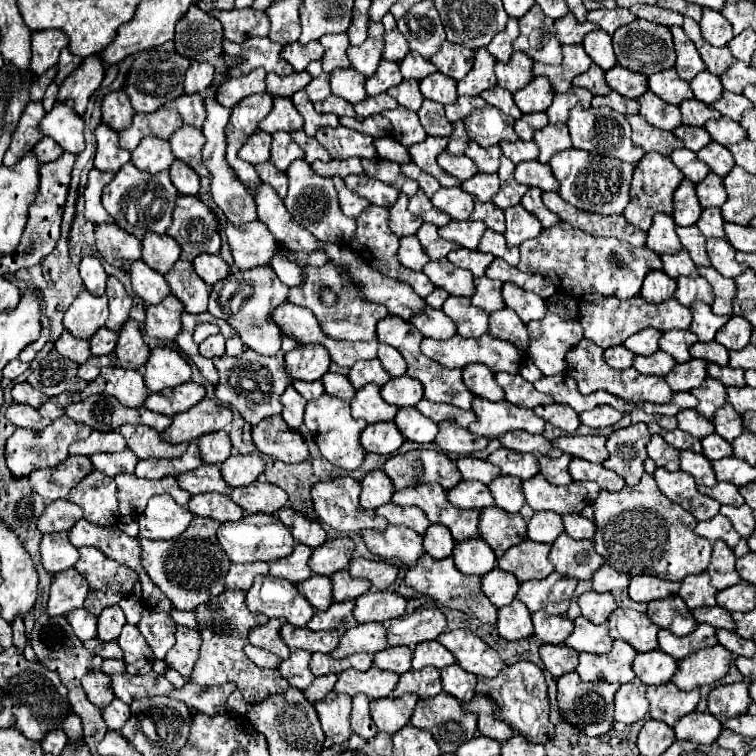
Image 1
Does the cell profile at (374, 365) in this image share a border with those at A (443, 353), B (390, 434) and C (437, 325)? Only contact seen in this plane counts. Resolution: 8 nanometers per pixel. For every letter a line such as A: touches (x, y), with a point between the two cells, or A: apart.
A: apart
B: apart
C: apart

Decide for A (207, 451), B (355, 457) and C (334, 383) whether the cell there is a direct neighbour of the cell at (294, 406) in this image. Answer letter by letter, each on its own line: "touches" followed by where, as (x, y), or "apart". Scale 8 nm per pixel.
A: apart
B: touches (303, 412)
C: apart

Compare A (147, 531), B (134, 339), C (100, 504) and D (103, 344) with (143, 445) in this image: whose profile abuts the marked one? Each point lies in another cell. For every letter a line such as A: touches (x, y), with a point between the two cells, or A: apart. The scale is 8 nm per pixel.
A: apart
B: apart
C: apart
D: apart

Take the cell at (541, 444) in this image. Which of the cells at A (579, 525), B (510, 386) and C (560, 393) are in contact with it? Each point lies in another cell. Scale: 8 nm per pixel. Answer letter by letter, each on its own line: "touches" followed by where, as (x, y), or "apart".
A: apart
B: apart
C: apart

